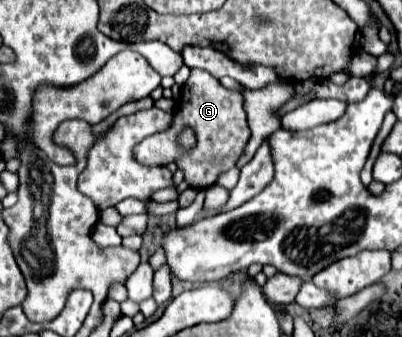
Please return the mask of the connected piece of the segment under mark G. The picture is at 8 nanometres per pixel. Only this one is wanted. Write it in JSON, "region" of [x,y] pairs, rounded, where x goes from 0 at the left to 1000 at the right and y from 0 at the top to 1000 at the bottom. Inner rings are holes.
{"region":[[[475,205],[475,228],[450,258],[445,294],[450,294],[450,312],[440,300],[435,347],[430,347],[420,383],[356,412],[336,436],[336,466],[346,478],[356,478],[361,490],[440,484],[440,496],[455,507],[460,543],[470,555],[515,561],[540,543],[545,519],[555,519],[590,484],[609,424],[619,418],[624,389],[619,389],[619,365],[614,365],[614,335],[604,323],[604,282],[560,264],[525,217]],[[460,371],[480,377],[485,401],[490,401],[490,436],[480,448],[455,448],[435,424],[440,395]]]}

